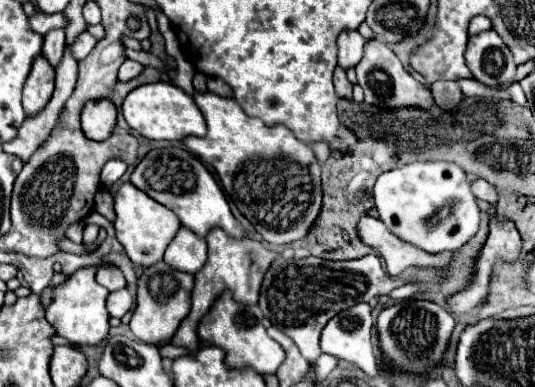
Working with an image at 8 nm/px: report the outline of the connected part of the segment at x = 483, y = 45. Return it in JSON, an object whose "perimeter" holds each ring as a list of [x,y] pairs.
{"perimeter":[[[493,29],[469,37],[465,61],[473,77],[489,87],[511,81],[517,71],[511,51]]]}

